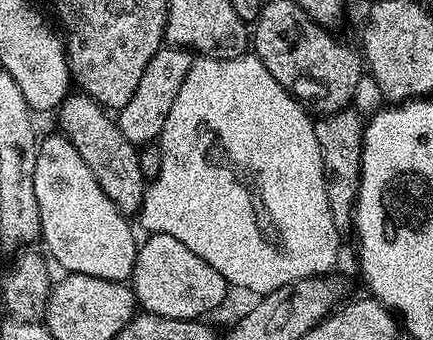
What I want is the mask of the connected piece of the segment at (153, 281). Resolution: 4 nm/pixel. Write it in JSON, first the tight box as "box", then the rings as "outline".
{"box":[33,133,228,319],"outline":[[[53,133],[39,142],[36,168],[33,173],[36,201],[39,202],[41,221],[41,242],[45,243],[53,259],[69,274],[100,277],[101,280],[129,280],[134,269],[134,302],[145,314],[172,317],[173,319],[202,319],[209,311],[214,311],[226,299],[228,284],[208,261],[196,257],[188,245],[180,245],[176,237],[168,237],[168,233],[159,235],[147,234],[136,260],[136,239],[129,225],[127,216],[123,215],[116,205],[97,184],[92,171],[85,164],[83,157],[76,151],[66,137]]]}

